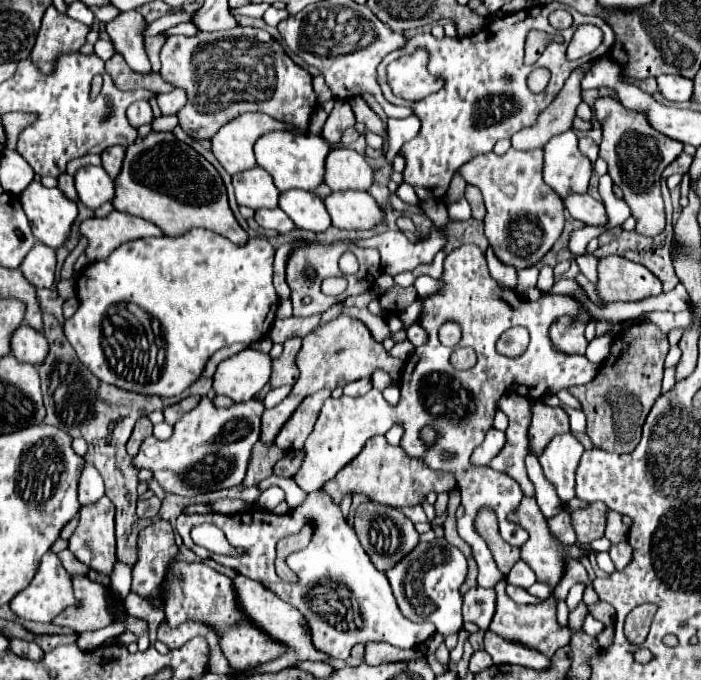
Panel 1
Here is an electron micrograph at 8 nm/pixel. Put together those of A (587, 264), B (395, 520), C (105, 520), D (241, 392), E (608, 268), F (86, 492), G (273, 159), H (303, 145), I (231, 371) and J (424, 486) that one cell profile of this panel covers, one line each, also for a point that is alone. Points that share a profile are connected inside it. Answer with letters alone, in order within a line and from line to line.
A
B
C
D I
E
F
G H
J

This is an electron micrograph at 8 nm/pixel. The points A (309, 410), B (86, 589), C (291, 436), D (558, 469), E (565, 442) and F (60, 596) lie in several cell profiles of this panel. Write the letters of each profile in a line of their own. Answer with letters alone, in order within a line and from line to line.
A C
B
D E
F

